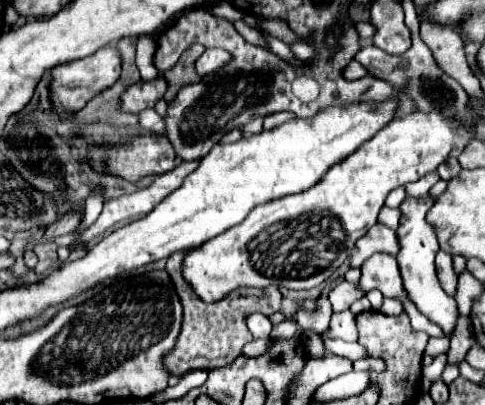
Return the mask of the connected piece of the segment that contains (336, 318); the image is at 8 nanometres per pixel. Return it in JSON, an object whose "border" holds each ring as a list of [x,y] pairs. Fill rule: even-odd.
{"border":[[[347,309],[341,313],[333,315],[331,329],[329,329],[331,339],[343,339],[343,341],[357,341],[357,329],[355,329],[355,315]]]}

